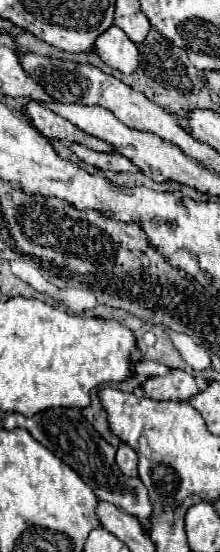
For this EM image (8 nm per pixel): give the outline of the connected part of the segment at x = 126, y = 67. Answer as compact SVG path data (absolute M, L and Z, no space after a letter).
M109 27L97 41L95 53L105 61L105 65L129 75L135 71L139 63L137 45L127 39L127 35L119 27Z

